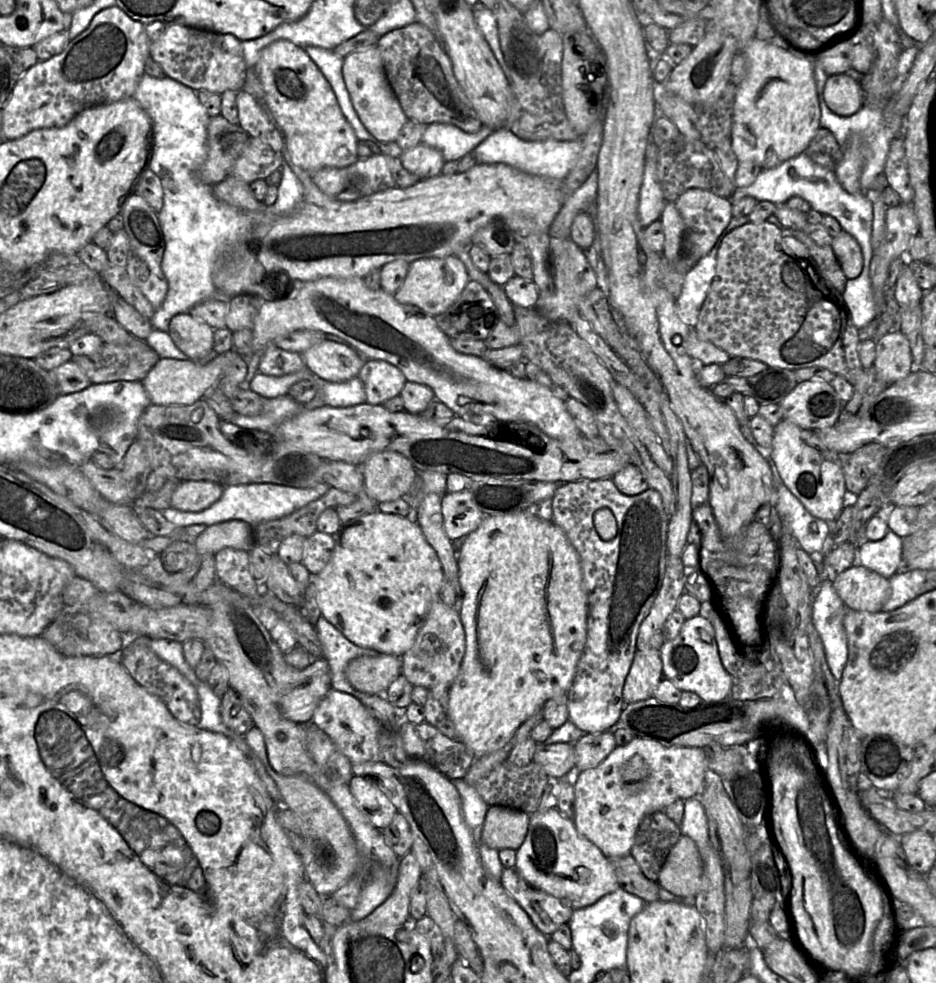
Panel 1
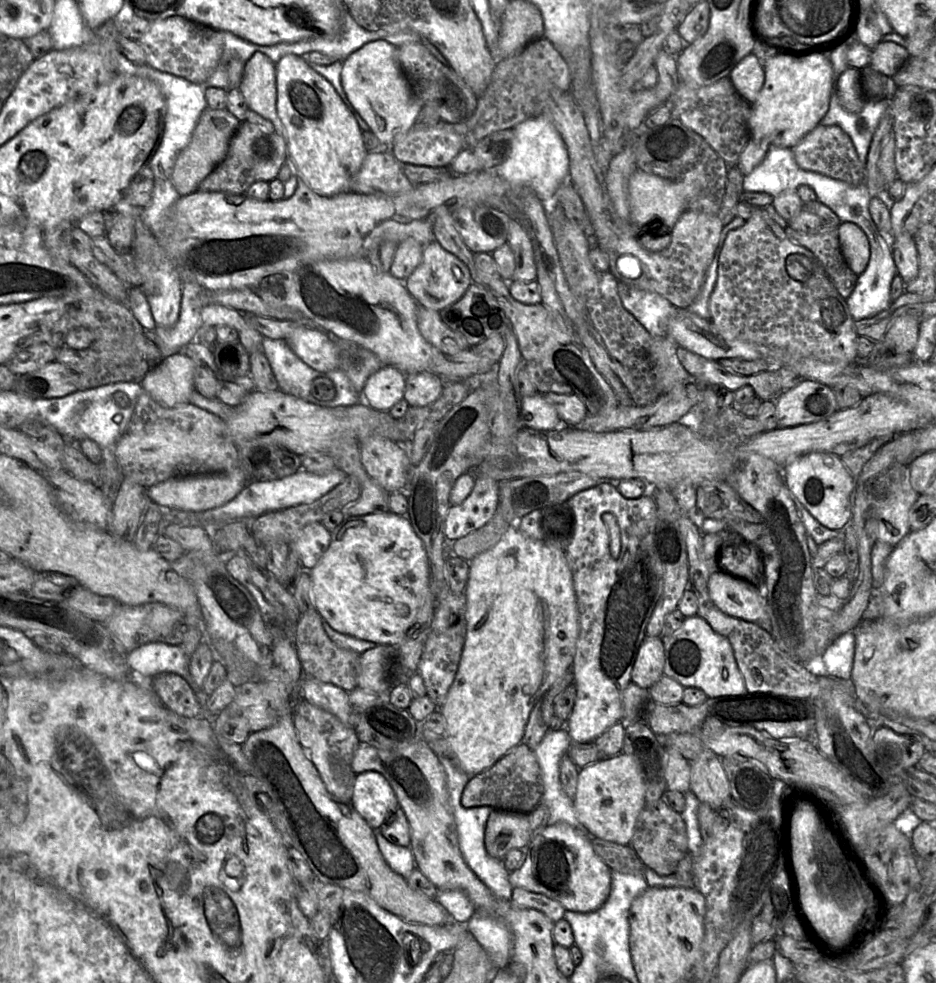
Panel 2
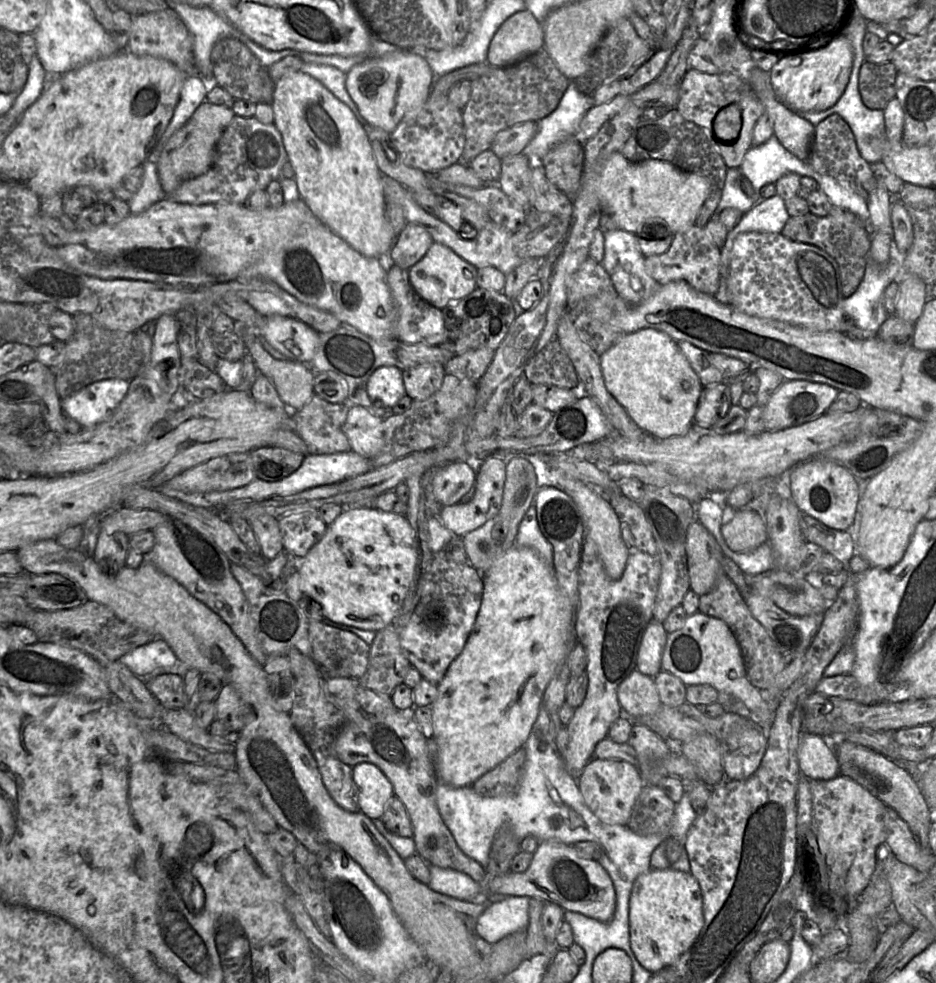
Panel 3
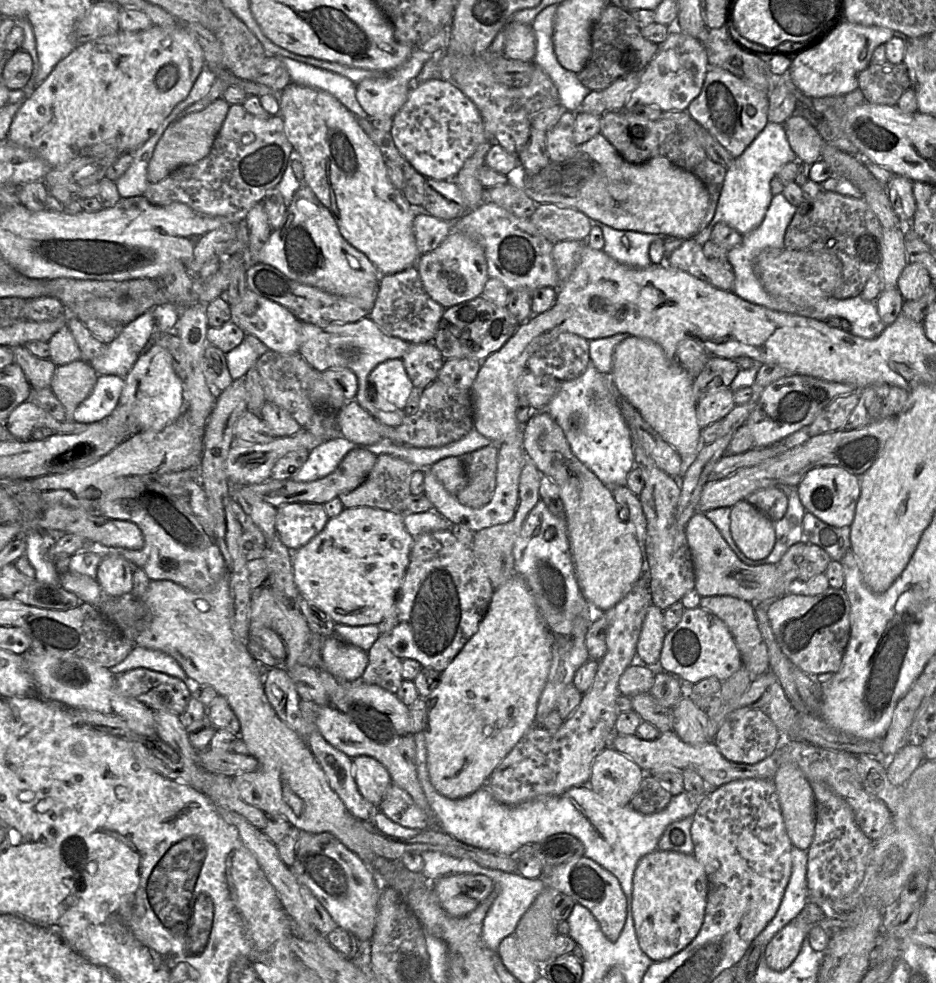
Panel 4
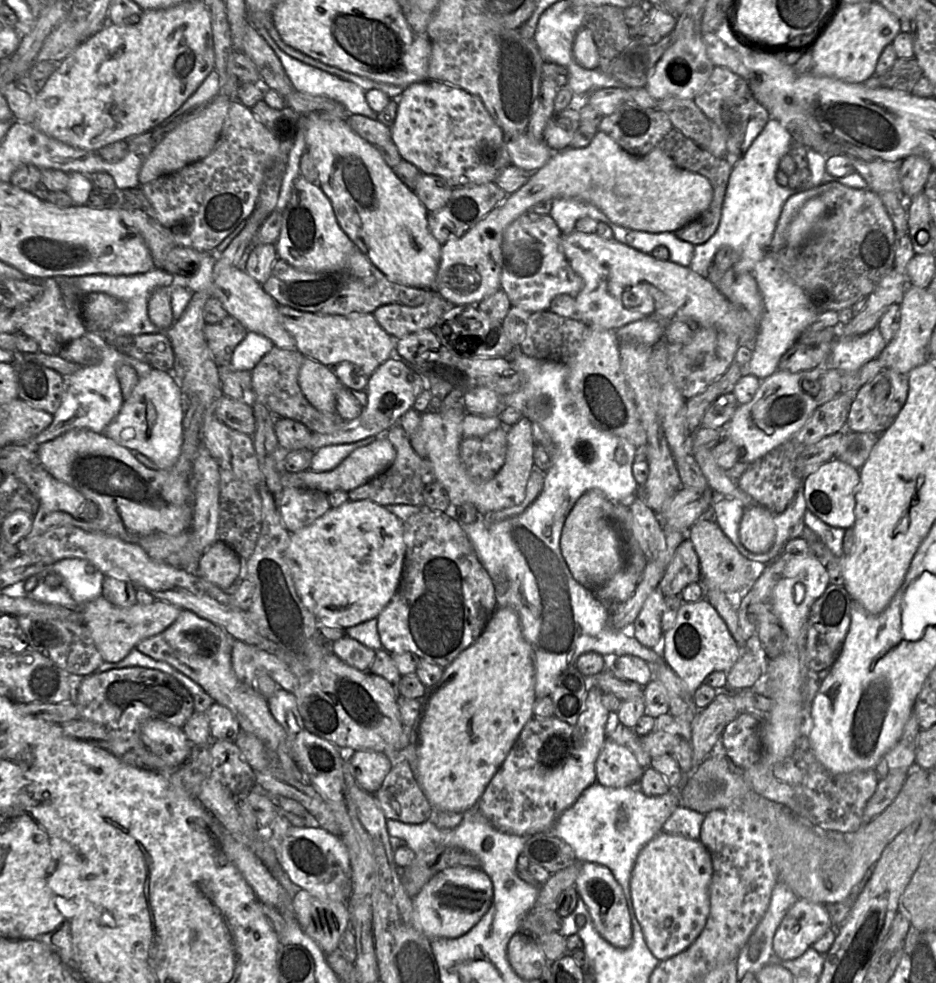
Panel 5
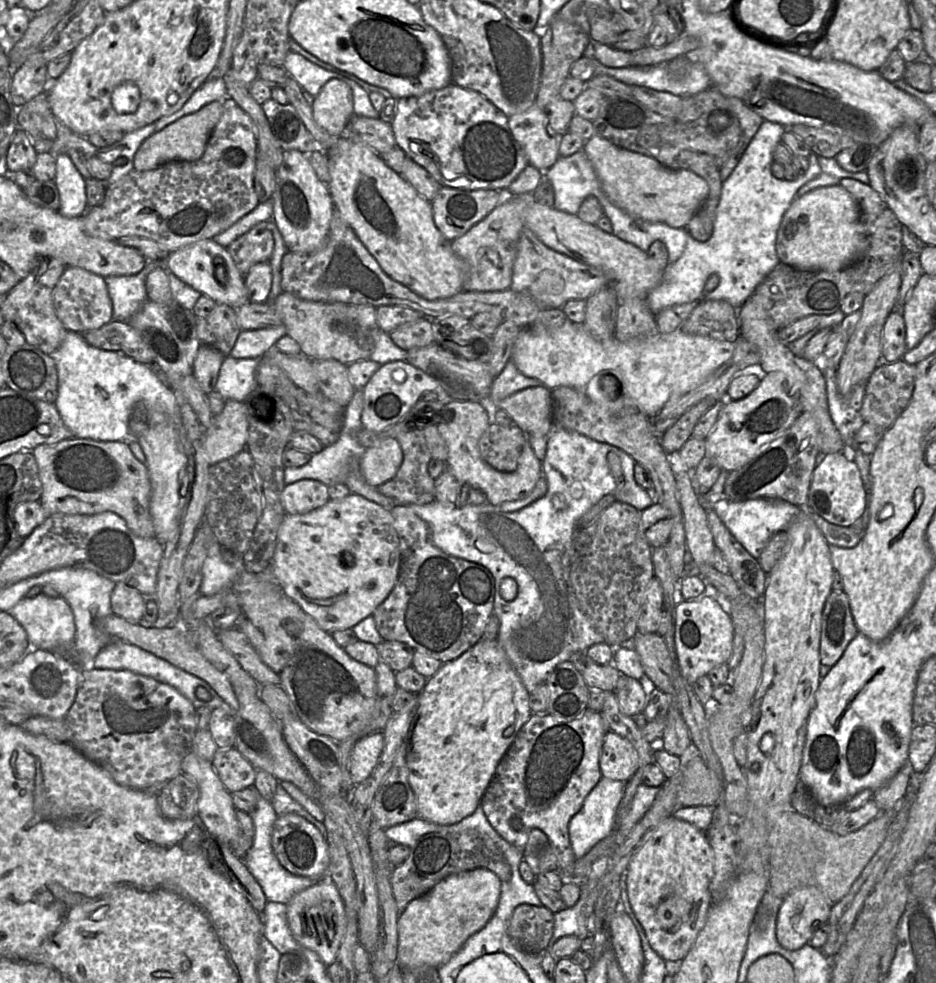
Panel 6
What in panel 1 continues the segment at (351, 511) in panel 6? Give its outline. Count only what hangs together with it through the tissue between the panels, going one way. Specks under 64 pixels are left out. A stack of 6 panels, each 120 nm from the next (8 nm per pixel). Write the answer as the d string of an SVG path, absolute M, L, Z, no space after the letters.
M375 510L370 514L363 515L342 524L341 528L333 537L335 547L331 559L321 572L317 575L313 575L321 615L352 643L364 648L373 649L378 653L402 657L413 646L417 634L423 626L433 603L440 598L443 588L443 569L436 551L425 539L421 528L413 517L401 517L379 510Z

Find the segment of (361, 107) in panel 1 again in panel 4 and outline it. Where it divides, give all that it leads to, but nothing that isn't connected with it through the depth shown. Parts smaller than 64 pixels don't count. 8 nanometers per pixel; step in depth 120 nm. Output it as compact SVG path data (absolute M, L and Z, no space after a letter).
M366 78L356 84L356 98L370 117L392 117L407 102L411 85L385 78Z

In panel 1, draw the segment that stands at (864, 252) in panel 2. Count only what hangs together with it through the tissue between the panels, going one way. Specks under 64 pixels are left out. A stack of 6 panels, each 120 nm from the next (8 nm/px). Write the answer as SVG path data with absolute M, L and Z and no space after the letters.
M842 230L836 237L832 238L831 245L847 279L857 278L864 265L861 246L857 240Z

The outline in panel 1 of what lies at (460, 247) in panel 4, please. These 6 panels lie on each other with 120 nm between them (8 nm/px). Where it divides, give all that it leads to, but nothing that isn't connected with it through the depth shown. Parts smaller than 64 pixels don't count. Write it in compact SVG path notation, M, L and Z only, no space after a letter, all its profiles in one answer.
M455 255L444 258L421 258L410 263L407 276L394 294L401 304L416 306L435 317L445 312L458 298L469 281L464 264Z

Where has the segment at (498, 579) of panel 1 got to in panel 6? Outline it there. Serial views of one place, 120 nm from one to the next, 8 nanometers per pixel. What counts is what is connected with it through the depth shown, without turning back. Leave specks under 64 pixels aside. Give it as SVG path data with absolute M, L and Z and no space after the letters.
M481 639L457 659L442 664L438 672L427 680L425 687L417 695L417 710L405 738L408 781L416 798L419 817L436 824L450 825L471 815L480 804L481 798L493 779L501 759L513 743L518 731L529 720L531 715L529 692L496 639Z

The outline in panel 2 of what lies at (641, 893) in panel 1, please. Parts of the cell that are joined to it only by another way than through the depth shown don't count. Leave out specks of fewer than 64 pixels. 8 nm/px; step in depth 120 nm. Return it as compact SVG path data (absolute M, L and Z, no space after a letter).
M600 838L591 839L596 855L611 871L624 874L644 874L645 866L629 845L620 845Z

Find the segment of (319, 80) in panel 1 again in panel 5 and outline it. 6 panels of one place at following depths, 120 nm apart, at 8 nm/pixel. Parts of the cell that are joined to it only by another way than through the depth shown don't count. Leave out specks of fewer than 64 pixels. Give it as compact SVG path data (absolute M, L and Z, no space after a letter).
M311 112L305 116L306 151L318 172L318 185L331 202L344 233L357 248L392 282L423 289L434 289L441 246L428 228L428 211L414 191L387 165L378 149L359 136L346 120Z

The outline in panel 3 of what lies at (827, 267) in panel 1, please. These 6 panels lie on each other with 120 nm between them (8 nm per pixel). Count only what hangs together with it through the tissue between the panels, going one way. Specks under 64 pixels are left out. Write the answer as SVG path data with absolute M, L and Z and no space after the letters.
M833 206L830 213L824 217L815 216L811 212L803 216L790 217L781 233L791 241L814 245L835 259L839 267L844 298L857 291L865 274L871 248L871 235L859 216L849 210Z

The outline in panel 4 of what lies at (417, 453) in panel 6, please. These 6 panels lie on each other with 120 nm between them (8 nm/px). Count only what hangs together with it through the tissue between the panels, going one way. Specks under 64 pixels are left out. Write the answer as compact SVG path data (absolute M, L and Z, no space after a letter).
M381 454L364 482L356 489L341 494L339 498L345 508L368 506L404 514L406 499L411 495L410 480L414 471L415 467L405 460Z

